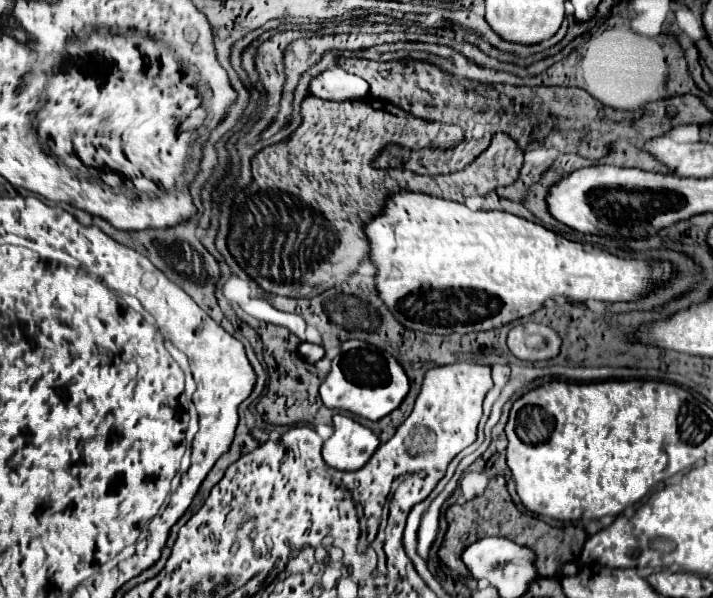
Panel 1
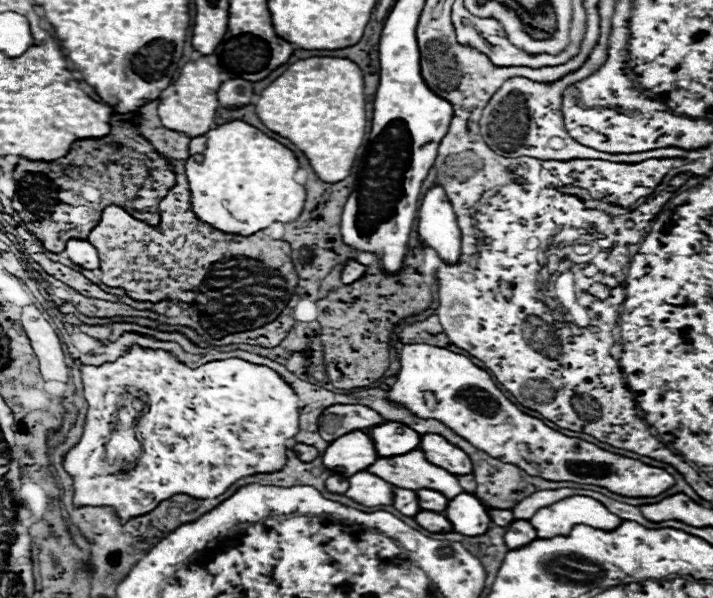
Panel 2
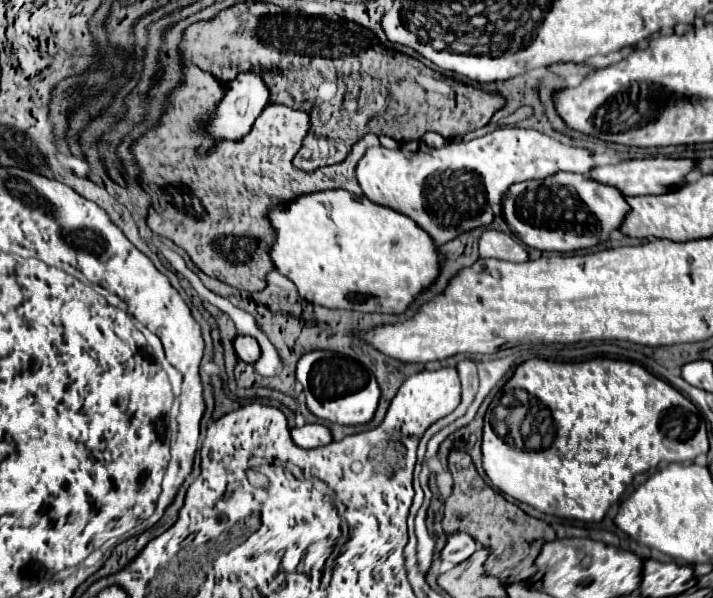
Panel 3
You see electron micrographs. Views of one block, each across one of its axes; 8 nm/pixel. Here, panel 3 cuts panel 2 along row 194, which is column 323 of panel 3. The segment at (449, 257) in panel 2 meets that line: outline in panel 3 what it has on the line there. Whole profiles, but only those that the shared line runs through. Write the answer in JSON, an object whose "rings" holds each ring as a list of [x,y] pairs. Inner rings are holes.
{"rings":[[[304,424],[302,428],[292,428],[292,438],[300,448],[318,448],[334,440],[330,428],[324,424]]]}

